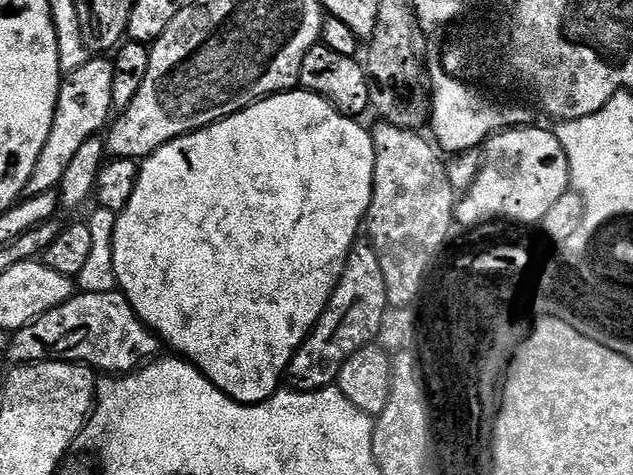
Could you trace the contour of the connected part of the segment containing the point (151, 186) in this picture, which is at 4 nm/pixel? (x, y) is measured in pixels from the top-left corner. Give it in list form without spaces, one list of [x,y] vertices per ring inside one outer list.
[[[288,91],[285,93],[272,93],[271,96],[255,102],[248,109],[240,109],[231,117],[218,121],[216,125],[208,125],[206,129],[198,129],[195,133],[187,133],[184,137],[176,137],[167,145],[163,145],[152,153],[150,157],[142,162],[139,178],[137,179],[137,191],[133,191],[133,199],[129,199],[129,207],[125,207],[123,212],[118,214],[115,235],[112,239],[113,267],[116,271],[116,283],[118,292],[124,293],[129,299],[136,315],[143,320],[144,325],[151,330],[152,334],[158,336],[164,346],[172,345],[174,352],[180,358],[186,359],[191,364],[201,370],[226,397],[232,397],[234,401],[240,401],[243,405],[260,405],[263,401],[268,401],[270,397],[280,388],[279,380],[284,380],[285,374],[291,368],[293,355],[303,346],[303,340],[310,335],[311,329],[321,319],[337,283],[347,266],[347,258],[351,256],[351,249],[361,233],[361,226],[367,216],[367,208],[371,205],[371,192],[373,191],[373,167],[375,166],[375,144],[368,130],[363,130],[359,126],[360,122],[356,118],[349,117],[345,113],[339,112],[330,101],[324,97],[318,97],[316,93],[306,91]]]

